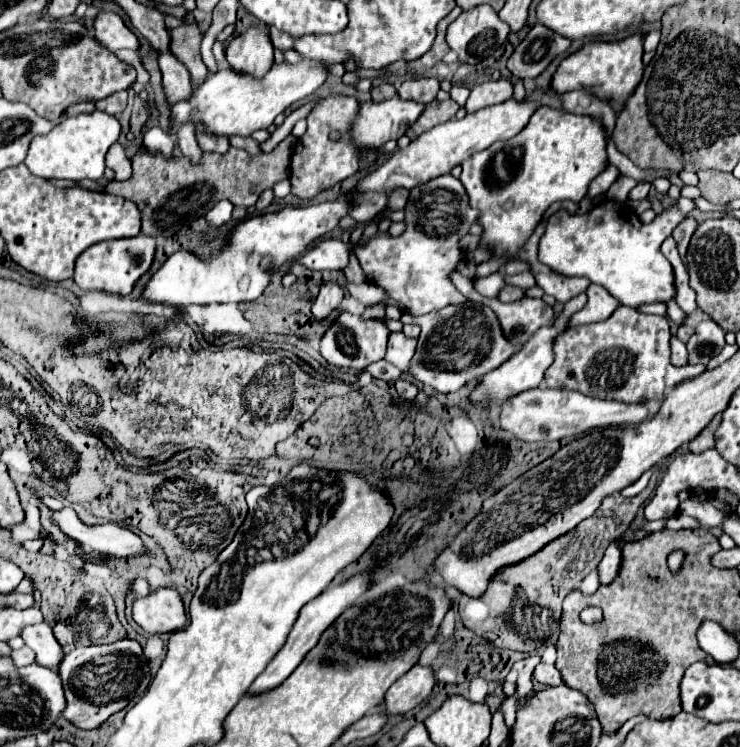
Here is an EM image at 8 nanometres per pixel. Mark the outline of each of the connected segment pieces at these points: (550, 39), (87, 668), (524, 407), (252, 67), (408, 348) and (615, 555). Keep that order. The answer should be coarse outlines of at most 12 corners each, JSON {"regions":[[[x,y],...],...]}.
{"regions":[[[535,24],[507,60],[517,78],[537,78],[571,40]],[[137,640],[75,648],[59,666],[83,730],[141,698],[151,664]],[[533,388],[505,402],[501,428],[525,442],[641,424],[649,402]],[[265,26],[233,38],[225,58],[239,74],[263,78],[273,64]],[[389,336],[385,358],[401,372],[411,366],[417,338]],[[611,544],[599,562],[599,582],[609,584],[619,570],[621,552]]]}

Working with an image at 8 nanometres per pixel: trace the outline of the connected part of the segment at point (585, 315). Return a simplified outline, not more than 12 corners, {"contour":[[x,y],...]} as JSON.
{"contour":[[597,284],[587,288],[587,304],[569,324],[607,320],[619,306]]}

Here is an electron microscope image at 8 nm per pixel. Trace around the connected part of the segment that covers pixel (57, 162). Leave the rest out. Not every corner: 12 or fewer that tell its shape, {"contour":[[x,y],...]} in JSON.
{"contour":[[95,110],[35,136],[25,166],[41,178],[99,180],[117,142]]}

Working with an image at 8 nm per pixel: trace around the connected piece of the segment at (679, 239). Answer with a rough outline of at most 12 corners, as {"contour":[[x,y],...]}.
{"contour":[[687,216],[673,230],[679,254],[685,258],[697,220]]}

